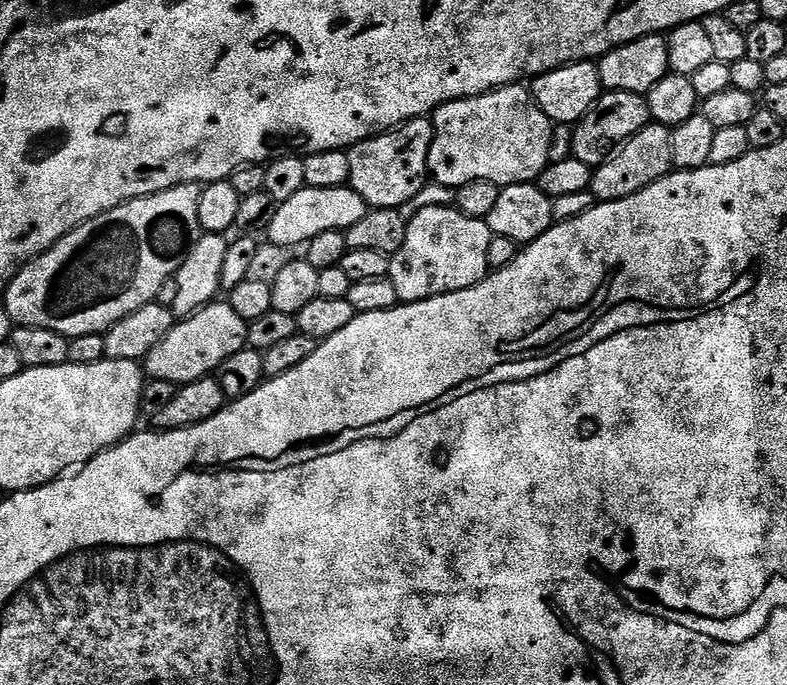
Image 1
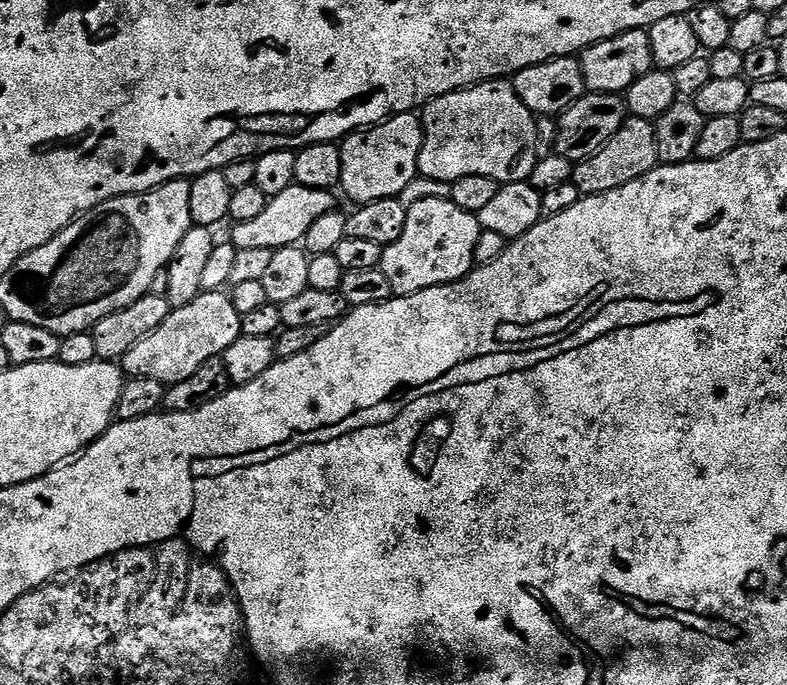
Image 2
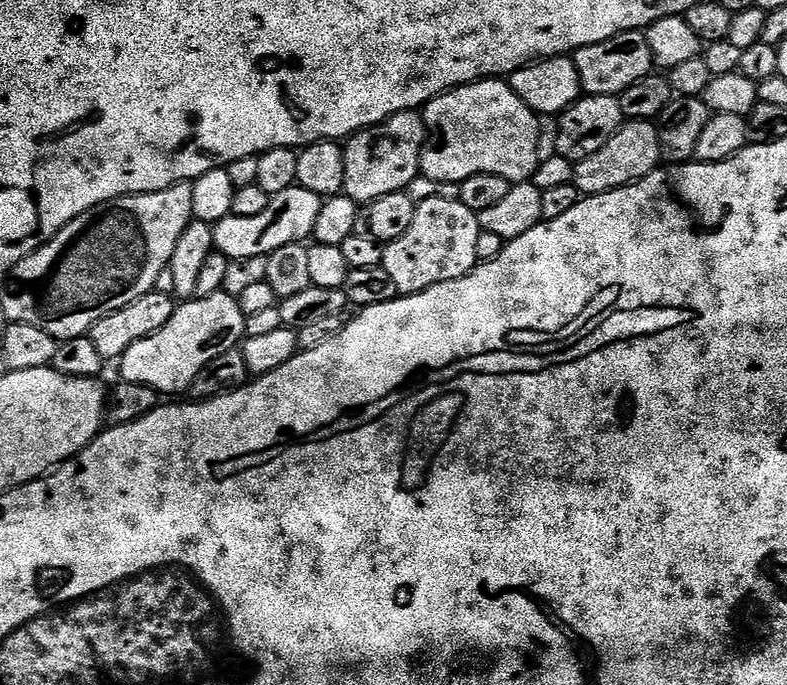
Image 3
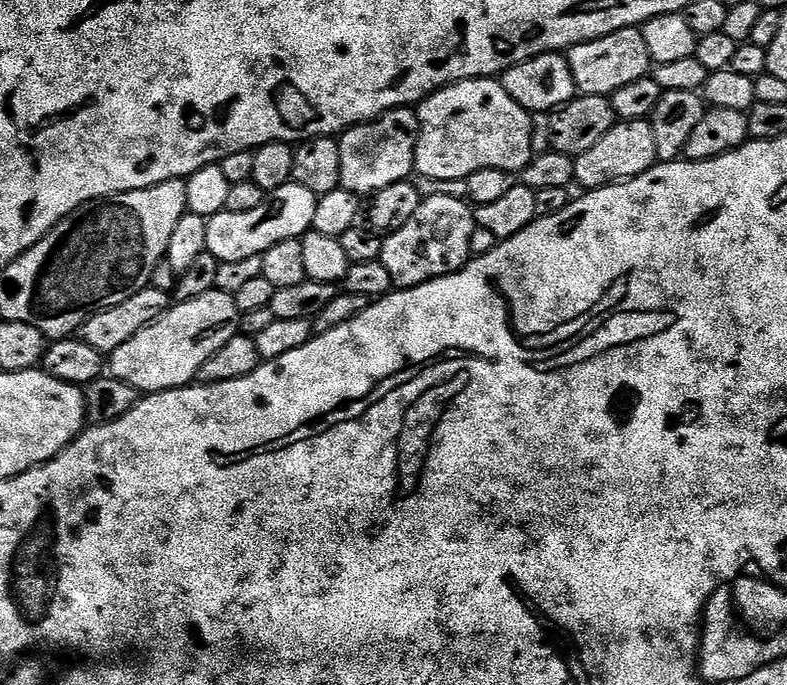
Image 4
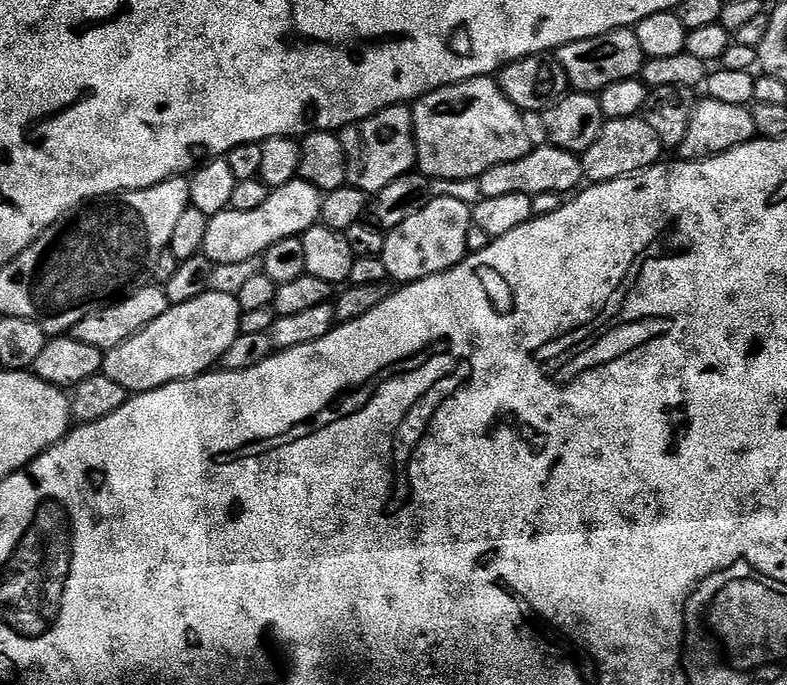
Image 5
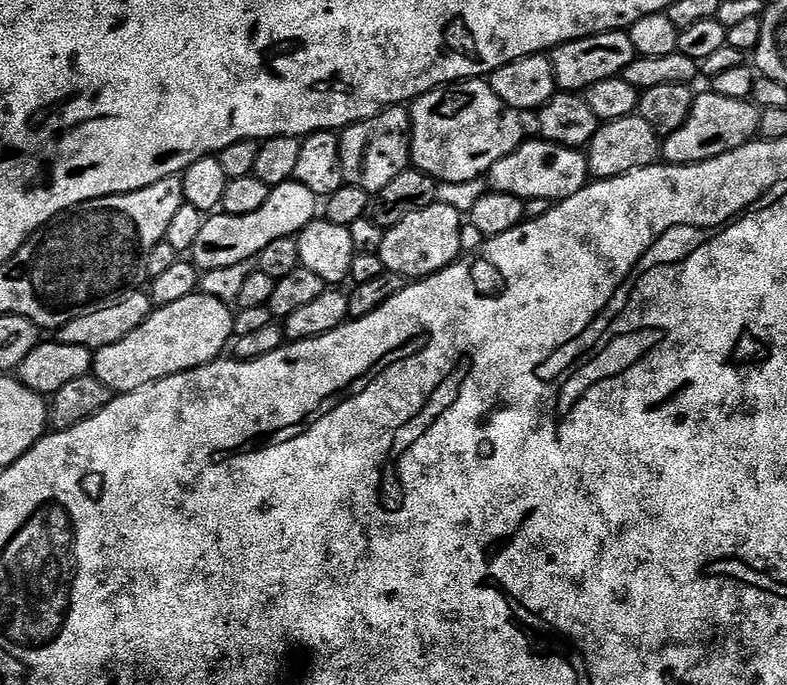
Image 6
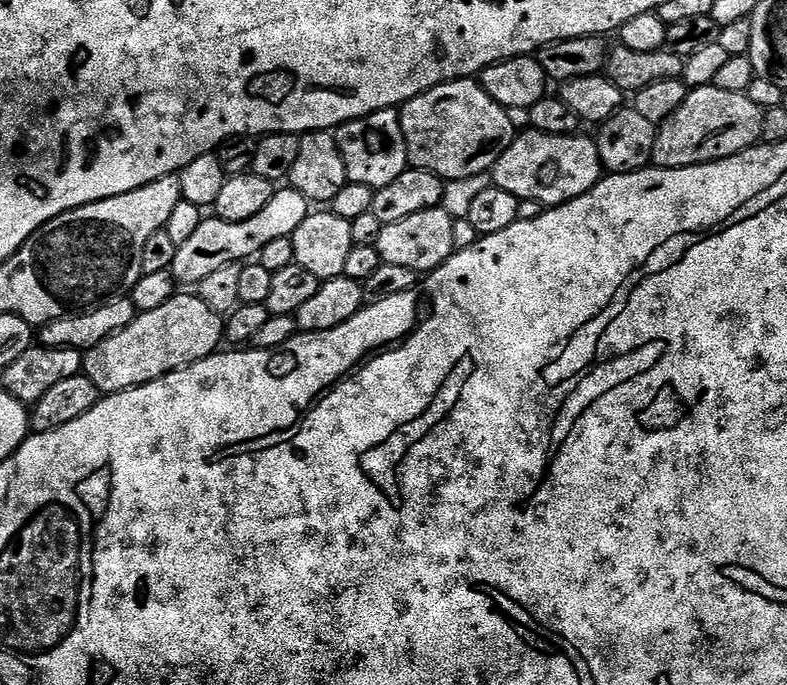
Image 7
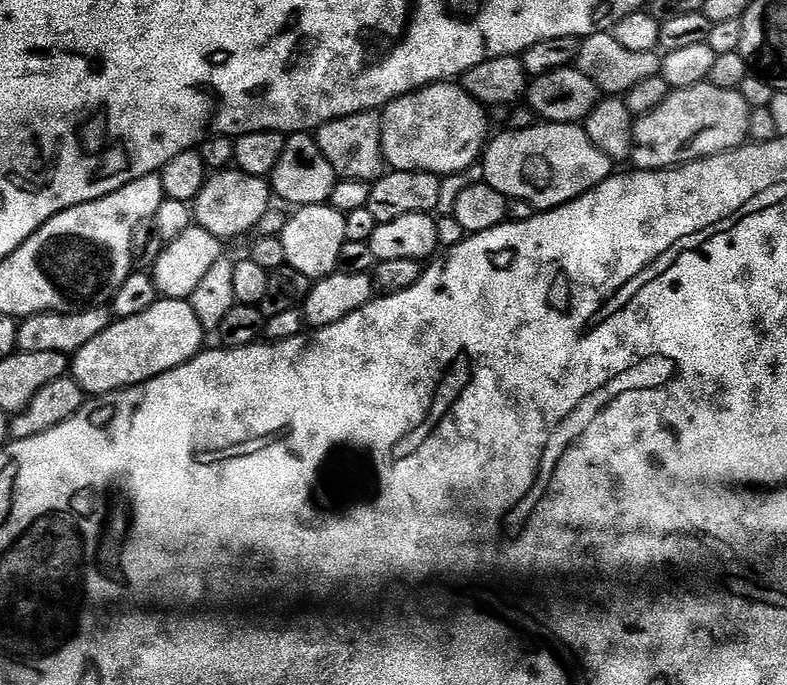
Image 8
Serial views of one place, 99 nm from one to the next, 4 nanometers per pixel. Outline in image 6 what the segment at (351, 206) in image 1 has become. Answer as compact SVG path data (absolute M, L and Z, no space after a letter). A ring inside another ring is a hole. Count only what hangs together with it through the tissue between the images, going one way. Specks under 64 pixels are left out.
M293 178L287 184L279 184L277 188L271 189L264 205L259 210L254 210L254 214L209 215L194 241L190 260L201 273L222 270L222 266L234 266L243 260L259 257L260 252L278 238L296 236L306 225L317 219L317 216L318 197Z

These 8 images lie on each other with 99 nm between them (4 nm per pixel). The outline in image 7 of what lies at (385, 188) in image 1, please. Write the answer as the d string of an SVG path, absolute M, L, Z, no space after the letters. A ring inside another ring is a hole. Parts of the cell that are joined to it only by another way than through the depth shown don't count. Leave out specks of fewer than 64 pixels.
M395 108L378 110L346 122L335 129L334 135L342 162L346 166L349 184L370 186L373 190L390 186L390 182L394 182L394 178L398 178L398 174L410 166L400 114Z

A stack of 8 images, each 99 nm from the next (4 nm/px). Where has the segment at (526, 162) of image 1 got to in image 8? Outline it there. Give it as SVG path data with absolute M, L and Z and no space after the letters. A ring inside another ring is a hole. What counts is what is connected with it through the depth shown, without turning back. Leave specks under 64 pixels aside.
M456 82L429 84L405 96L399 96L384 105L379 113L382 150L389 169L401 172L432 172L441 178L455 176L466 171L481 159L482 153L490 139L490 116L485 105L476 101L467 90Z

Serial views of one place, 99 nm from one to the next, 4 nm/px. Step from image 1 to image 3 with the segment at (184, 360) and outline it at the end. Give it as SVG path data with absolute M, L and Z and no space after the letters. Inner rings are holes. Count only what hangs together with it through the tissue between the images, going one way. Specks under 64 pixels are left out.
M223 290L181 303L162 330L150 334L150 338L142 338L142 342L134 342L134 346L120 357L119 379L150 386L168 398L175 397L172 396L175 392L187 393L209 362L245 339L245 319L239 299Z

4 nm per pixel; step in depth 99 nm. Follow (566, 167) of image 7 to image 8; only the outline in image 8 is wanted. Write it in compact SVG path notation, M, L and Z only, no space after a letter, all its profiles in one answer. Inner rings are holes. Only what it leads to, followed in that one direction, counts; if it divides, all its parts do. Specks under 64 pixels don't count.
M537 122L533 128L518 128L504 130L501 136L493 135L489 139L483 153L482 165L485 170L484 183L494 190L498 190L503 196L511 200L521 200L532 204L536 210L560 208L579 196L585 196L591 188L598 187L603 180L613 175L614 162L586 134L586 130L580 124L550 124Z

